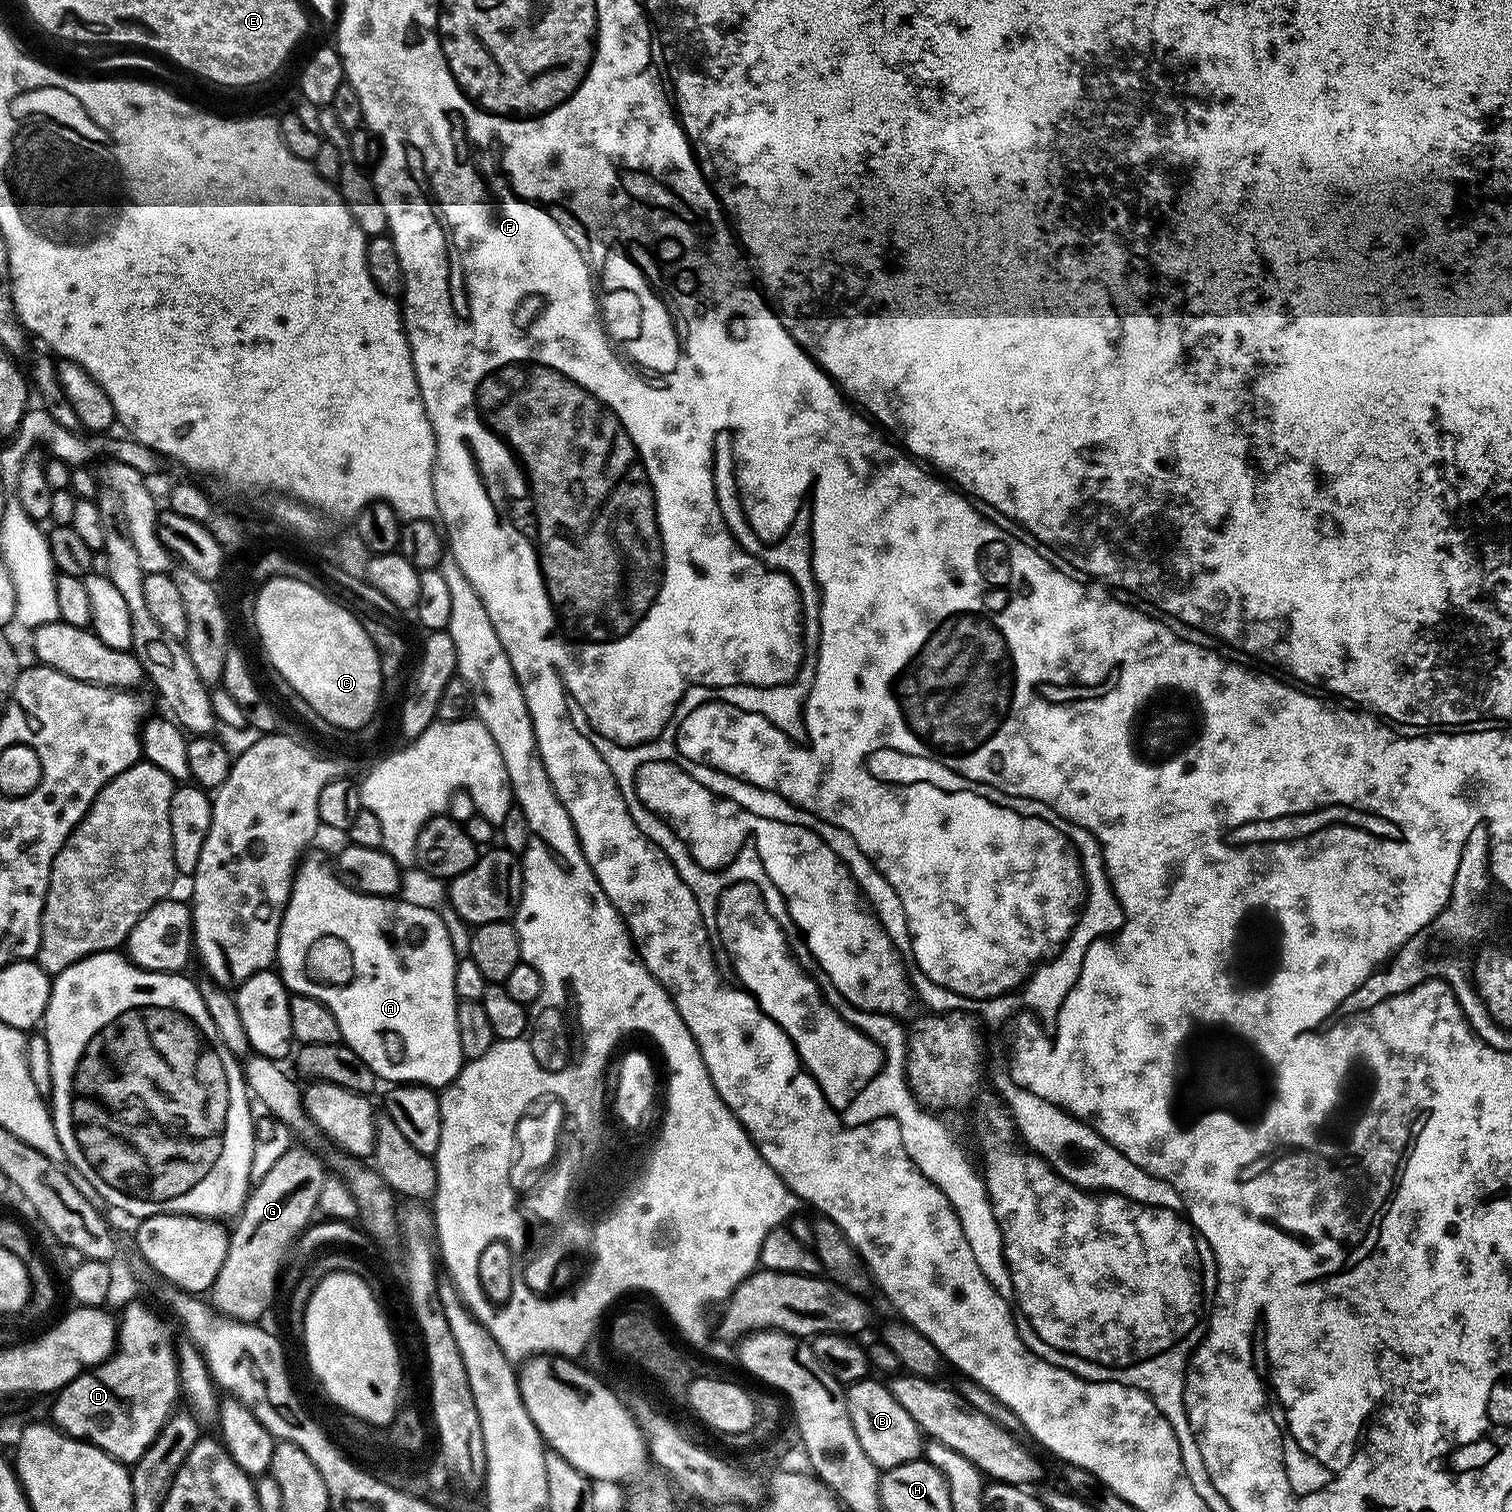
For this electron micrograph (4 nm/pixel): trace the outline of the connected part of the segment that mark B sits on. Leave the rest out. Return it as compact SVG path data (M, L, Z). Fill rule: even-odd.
M865 1378L847 1385L846 1388L846 1406L850 1410L850 1422L854 1422L854 1434L858 1434L858 1442L862 1450L866 1450L866 1458L874 1462L878 1469L893 1468L902 1466L902 1462L919 1460L922 1456L922 1433L920 1427L906 1414L906 1409L894 1399L894 1394L890 1394L887 1383Z

